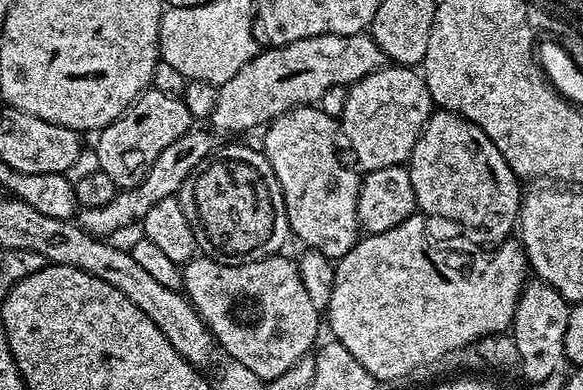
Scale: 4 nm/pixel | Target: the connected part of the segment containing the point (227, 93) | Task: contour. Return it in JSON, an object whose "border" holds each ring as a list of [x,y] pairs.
{"border":[[[365,32],[346,36],[325,34],[284,44],[282,48],[265,48],[258,51],[251,62],[239,70],[239,74],[219,85],[215,110],[209,116],[208,123],[221,134],[260,129],[293,108],[316,105],[327,90],[367,78],[367,74],[382,67],[386,60],[372,35]]]}

